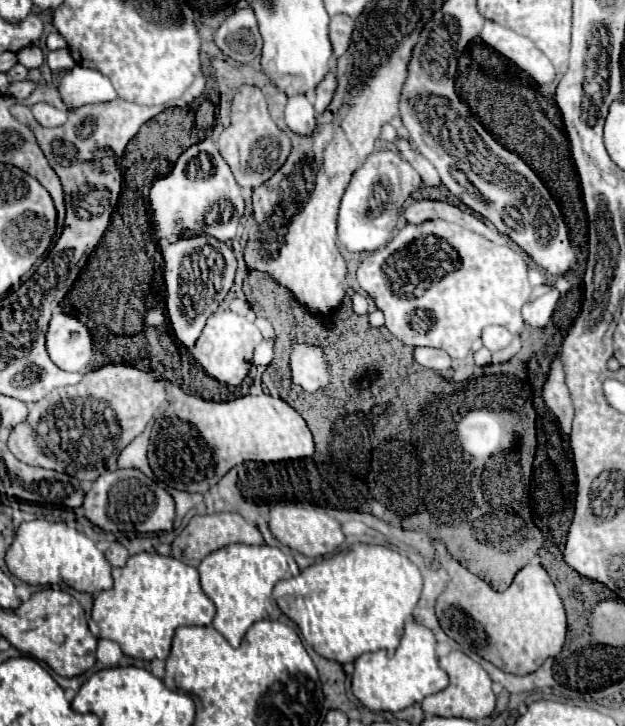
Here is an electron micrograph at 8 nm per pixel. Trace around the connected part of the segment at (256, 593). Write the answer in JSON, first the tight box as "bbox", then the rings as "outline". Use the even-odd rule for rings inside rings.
{"bbox":[199,545,291,647],"outline":[[[227,545],[219,551],[207,555],[199,565],[201,587],[205,595],[215,603],[217,615],[213,627],[229,641],[231,647],[239,647],[247,629],[267,619],[267,607],[271,603],[271,593],[277,581],[289,579],[291,571],[287,567],[287,555],[269,545]]]}

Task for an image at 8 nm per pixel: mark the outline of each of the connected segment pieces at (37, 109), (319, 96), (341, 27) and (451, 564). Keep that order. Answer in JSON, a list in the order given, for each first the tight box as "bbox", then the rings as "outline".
[{"bbox":[31,103,67,127],"outline":[[[35,103],[31,107],[31,111],[43,127],[57,127],[57,125],[63,125],[67,121],[67,113],[49,105],[49,103]]]},{"bbox":[315,73,337,113],"outline":[[[329,73],[329,77],[325,77],[325,81],[315,91],[315,111],[317,113],[323,113],[329,107],[335,95],[335,89],[337,89],[337,77],[335,73]]]},{"bbox":[331,15,355,57],"outline":[[[347,15],[331,17],[331,45],[335,57],[341,57],[349,49],[353,31],[355,31],[355,19]]]},{"bbox":[431,541,567,675],"outline":[[[431,541],[431,545],[435,547],[435,555],[441,567],[451,577],[447,591],[435,605],[437,619],[443,631],[455,643],[459,643],[463,651],[477,653],[485,661],[513,675],[533,673],[543,665],[545,659],[559,655],[567,635],[565,609],[553,581],[539,563],[529,563],[527,567],[523,567],[515,575],[511,587],[499,593],[483,579],[467,571],[459,561],[455,561],[445,545],[437,541]]]}]

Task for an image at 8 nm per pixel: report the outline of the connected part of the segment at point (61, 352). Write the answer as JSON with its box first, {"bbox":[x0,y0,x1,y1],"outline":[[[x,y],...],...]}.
{"bbox":[47,311,93,371],"outline":[[[55,311],[47,329],[47,353],[59,369],[83,371],[93,359],[93,339],[79,319]]]}

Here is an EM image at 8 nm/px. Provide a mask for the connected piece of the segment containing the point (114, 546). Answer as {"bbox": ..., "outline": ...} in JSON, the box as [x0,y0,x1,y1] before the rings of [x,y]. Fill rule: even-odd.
{"bbox":[105,543,129,567],"outline":[[[111,543],[109,549],[105,551],[105,557],[107,557],[107,561],[109,561],[113,567],[125,567],[129,553],[127,553],[127,549],[125,549],[121,543]]]}

